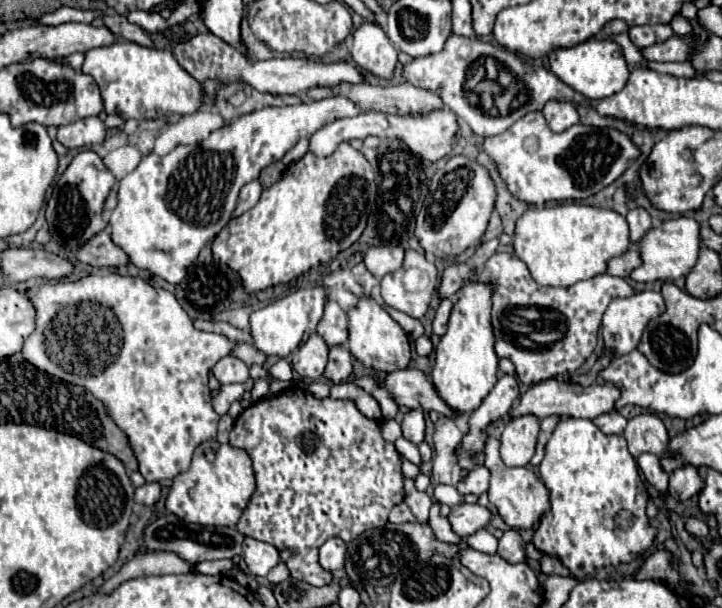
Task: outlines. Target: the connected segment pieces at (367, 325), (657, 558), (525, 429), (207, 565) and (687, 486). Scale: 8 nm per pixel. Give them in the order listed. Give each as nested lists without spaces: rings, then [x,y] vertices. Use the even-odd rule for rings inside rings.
[[[361,298],[355,308],[349,310],[349,352],[365,366],[379,372],[403,370],[409,366],[411,348],[403,328],[379,306],[373,298]]]
[[[659,550],[659,552],[651,554],[645,560],[645,564],[641,566],[641,570],[639,570],[639,574],[635,578],[639,578],[639,580],[647,580],[649,578],[649,580],[661,580],[661,582],[665,582],[669,568],[671,568],[669,554],[665,550]]]
[[[533,414],[505,422],[501,432],[501,458],[507,466],[525,466],[535,454],[539,420]]]
[[[213,560],[213,562],[199,562],[195,566],[201,574],[227,574],[235,566],[233,560]]]
[[[685,464],[685,466],[681,466],[669,474],[669,494],[679,502],[689,500],[701,488],[703,488],[703,480],[699,478],[695,466]]]

